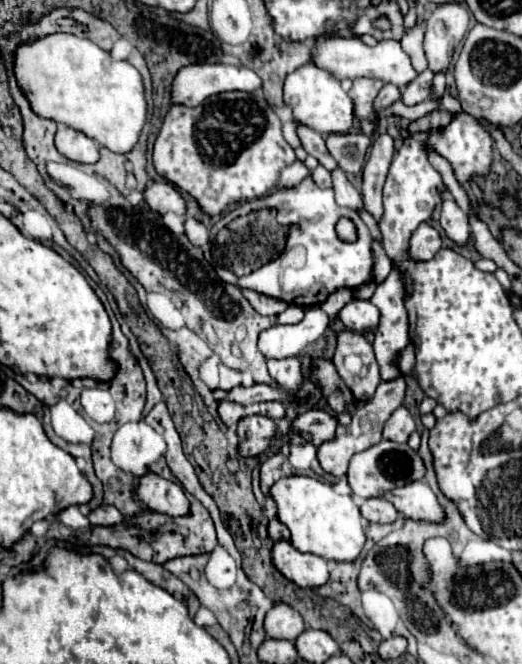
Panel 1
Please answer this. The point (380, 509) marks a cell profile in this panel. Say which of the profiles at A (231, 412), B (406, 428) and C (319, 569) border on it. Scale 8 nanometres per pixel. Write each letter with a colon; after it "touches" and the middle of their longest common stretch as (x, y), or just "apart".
A: apart
B: apart
C: apart

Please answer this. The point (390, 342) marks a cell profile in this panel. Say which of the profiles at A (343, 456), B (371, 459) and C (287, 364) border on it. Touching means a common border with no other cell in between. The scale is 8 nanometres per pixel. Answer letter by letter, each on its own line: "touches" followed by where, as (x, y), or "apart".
A: touches (392, 379)
B: apart
C: apart

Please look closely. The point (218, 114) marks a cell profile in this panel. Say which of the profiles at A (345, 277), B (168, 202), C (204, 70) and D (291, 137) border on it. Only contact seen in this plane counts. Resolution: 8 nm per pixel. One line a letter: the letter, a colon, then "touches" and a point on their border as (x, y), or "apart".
A: touches (263, 196)
B: touches (172, 184)
C: touches (214, 94)
D: touches (284, 138)

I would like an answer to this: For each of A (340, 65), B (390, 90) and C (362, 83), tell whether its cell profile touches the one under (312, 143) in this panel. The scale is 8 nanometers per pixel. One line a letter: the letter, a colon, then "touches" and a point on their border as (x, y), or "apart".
A: apart
B: apart
C: apart

